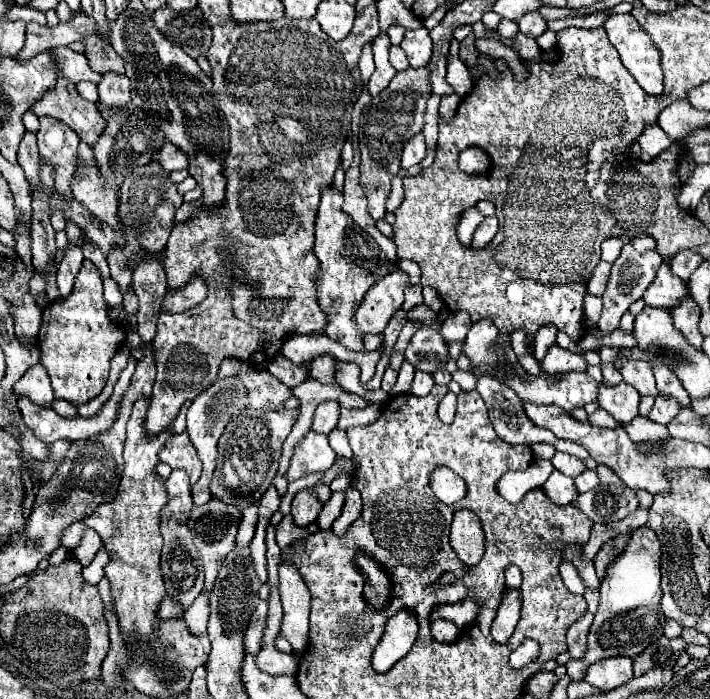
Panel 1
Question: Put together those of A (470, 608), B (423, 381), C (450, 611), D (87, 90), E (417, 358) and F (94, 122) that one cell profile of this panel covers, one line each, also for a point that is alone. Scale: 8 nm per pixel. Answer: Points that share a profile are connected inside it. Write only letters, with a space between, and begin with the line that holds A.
A C
B
D
E
F

